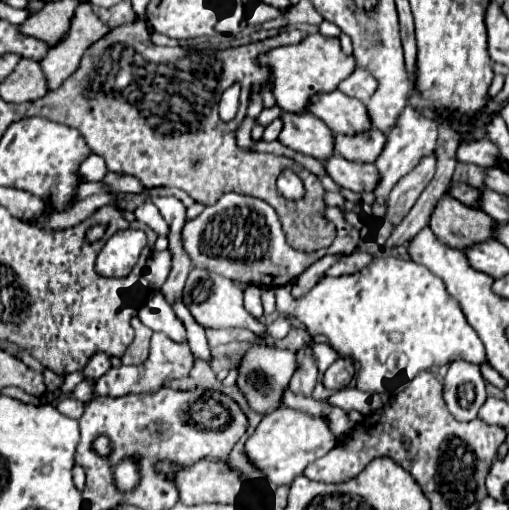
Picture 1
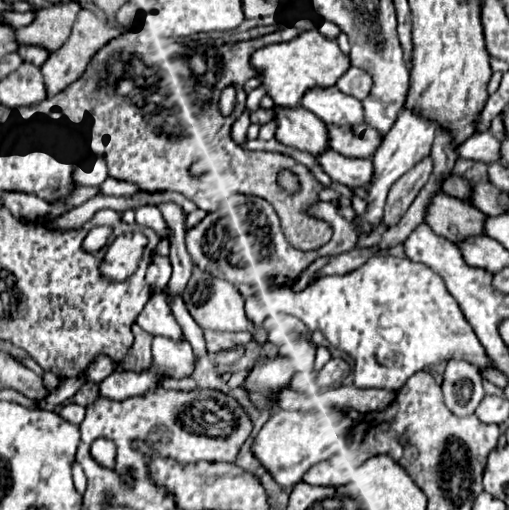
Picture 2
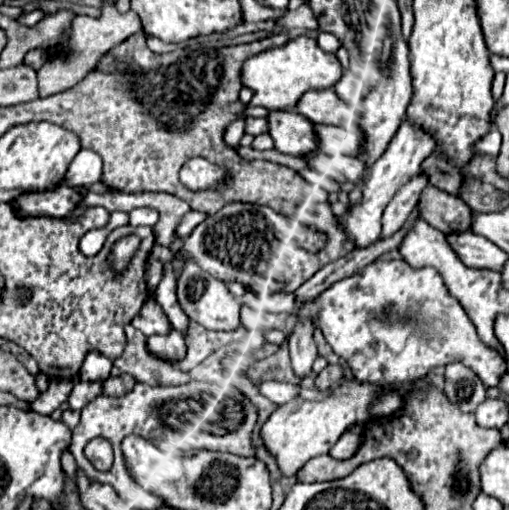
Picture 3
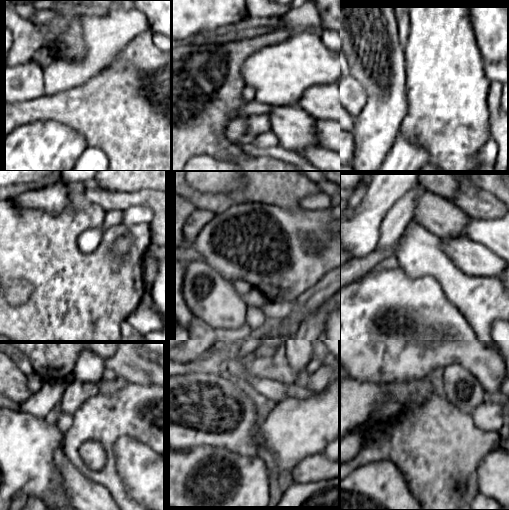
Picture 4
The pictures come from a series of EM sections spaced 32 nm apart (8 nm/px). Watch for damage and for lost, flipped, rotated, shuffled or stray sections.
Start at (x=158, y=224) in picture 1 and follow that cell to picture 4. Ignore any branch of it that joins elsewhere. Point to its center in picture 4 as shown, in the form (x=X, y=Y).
(x=135, y=215)

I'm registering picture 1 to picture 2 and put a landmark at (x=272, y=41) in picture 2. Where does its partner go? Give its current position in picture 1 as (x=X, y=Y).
(x=274, y=44)

